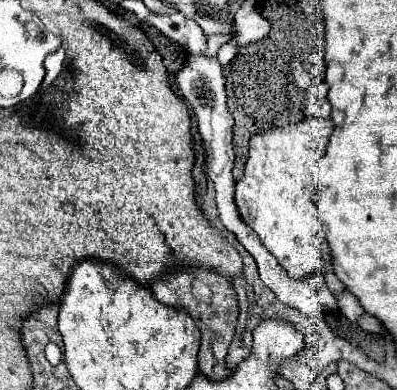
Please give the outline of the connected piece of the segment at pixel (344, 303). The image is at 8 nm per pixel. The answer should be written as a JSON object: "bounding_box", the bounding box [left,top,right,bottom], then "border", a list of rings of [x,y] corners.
{"bounding_box":[336,293,362,321],"border":[[[348,293],[348,295],[336,295],[336,301],[338,301],[338,307],[340,311],[350,319],[350,321],[356,321],[358,315],[362,315],[362,307],[360,303],[356,303],[356,299]]]}

